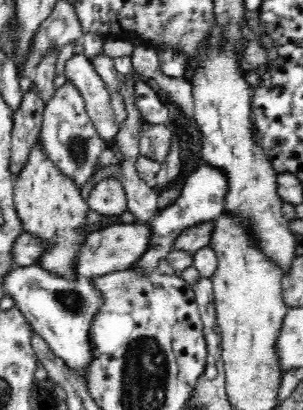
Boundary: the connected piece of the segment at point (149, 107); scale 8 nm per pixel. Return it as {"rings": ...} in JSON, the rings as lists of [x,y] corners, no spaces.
{"rings":[[[138,80],[135,83],[136,105],[141,111],[143,121],[148,123],[166,124],[169,120],[170,108],[162,103],[158,92],[154,91],[149,84],[143,80]]]}

